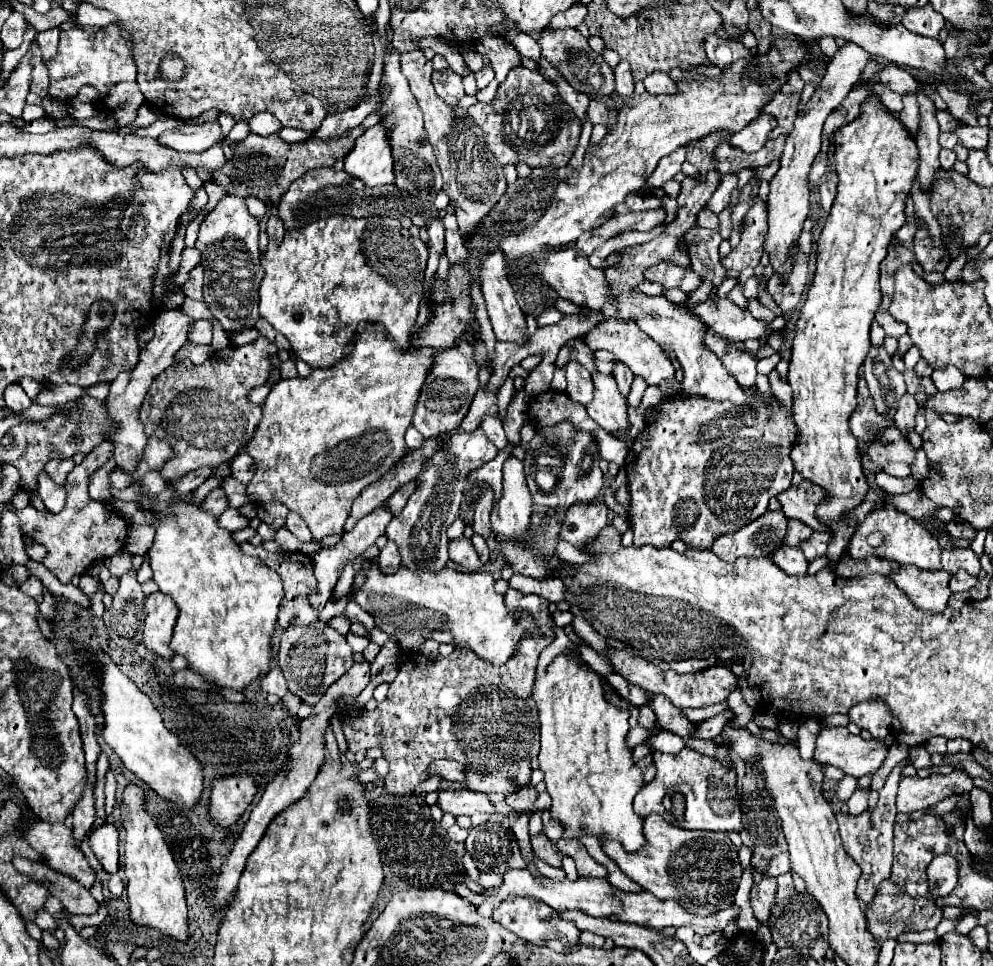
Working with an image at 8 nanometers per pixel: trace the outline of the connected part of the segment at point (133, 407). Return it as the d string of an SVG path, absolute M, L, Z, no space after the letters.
M171 309L171 311L161 311L157 321L155 321L155 337L153 341L147 343L147 347L141 351L139 355L139 363L133 371L127 373L119 373L117 379L111 383L109 395L103 401L105 409L107 409L107 419L113 421L117 425L115 433L109 437L109 441L113 441L113 459L117 461L117 465L121 465L121 469L125 473L133 473L139 465L139 459L143 455L143 449L147 445L147 435L143 431L143 425L139 421L139 409L143 405L145 393L149 389L149 385L153 383L153 379L159 377L161 371L169 369L175 361L175 353L181 349L181 345L187 341L187 329L189 323L193 323L193 319L189 319L181 309Z

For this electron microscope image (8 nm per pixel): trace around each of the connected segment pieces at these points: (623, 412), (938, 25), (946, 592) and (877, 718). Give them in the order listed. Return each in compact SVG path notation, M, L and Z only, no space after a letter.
M593 373L593 401L585 405L589 417L601 425L605 431L623 437L625 431L629 429L629 419L627 419L627 399L619 393L617 383L613 375L605 373Z
M927 3L917 9L907 9L903 25L923 37L939 37L939 31L945 27L945 19Z
M907 565L897 573L891 573L891 579L923 611L941 611L949 603L951 575L947 571L921 571L913 565Z
M873 699L859 703L849 711L849 717L854 724L859 725L859 728L869 731L874 738L884 739L889 735L891 717L885 701Z

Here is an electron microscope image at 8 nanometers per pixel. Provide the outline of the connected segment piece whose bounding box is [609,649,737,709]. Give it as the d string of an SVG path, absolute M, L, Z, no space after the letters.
M615 649L609 651L609 661L615 665L615 669L629 683L639 685L641 689L645 689L649 693L665 693L665 697L669 697L669 701L673 701L673 705L677 705L679 709L707 707L707 705L721 703L737 687L735 675L731 673L731 669L727 669L723 665L715 665L715 667L709 667L709 669L693 673L693 675L677 675L675 671L663 671L663 669L659 669L659 665L655 661L631 657L627 651L615 651Z

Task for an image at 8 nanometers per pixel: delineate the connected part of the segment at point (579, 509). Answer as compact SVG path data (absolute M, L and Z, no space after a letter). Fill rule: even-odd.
M577 503L569 507L563 529L561 529L561 539L569 541L575 547L585 547L591 543L597 533L609 523L609 507L605 503Z

